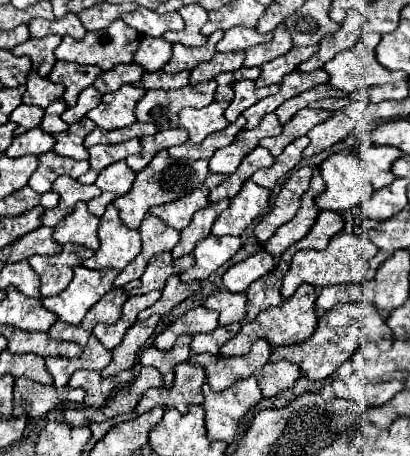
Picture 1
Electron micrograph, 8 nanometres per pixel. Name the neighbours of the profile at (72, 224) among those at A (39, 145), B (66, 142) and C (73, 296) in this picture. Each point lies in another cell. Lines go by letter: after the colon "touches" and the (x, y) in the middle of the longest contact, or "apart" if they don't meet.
A: apart
B: apart
C: apart

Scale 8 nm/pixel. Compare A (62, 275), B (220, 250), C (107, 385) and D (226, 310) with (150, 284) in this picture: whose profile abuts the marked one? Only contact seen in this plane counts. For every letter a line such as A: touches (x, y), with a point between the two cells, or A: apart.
A: apart
B: touches (191, 266)
C: apart
D: apart

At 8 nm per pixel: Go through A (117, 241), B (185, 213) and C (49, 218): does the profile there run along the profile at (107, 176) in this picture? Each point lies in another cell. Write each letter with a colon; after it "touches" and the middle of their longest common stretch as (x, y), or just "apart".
A: touches (104, 209)
B: apart
C: touches (98, 195)

